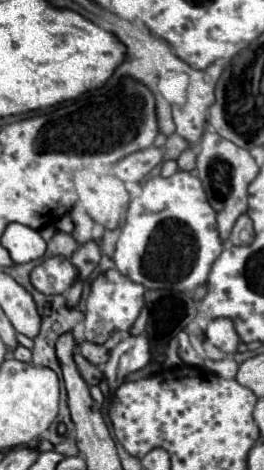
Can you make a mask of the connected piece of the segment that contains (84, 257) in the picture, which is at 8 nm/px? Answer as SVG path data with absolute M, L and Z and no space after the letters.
M89 241L75 251L75 255L71 257L71 263L79 271L79 277L89 277L93 273L93 269L97 267L99 259L101 259L99 245L95 241Z

